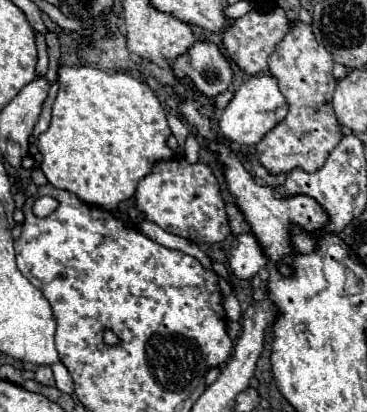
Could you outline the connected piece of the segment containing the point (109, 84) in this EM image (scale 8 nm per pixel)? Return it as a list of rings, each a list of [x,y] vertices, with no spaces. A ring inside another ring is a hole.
[[[60,67],[60,89],[52,105],[52,121],[48,131],[38,137],[38,149],[42,153],[42,171],[46,179],[58,187],[74,193],[84,203],[100,205],[104,209],[116,209],[122,201],[130,199],[142,177],[152,171],[154,161],[170,159],[174,153],[166,147],[166,139],[172,135],[166,113],[150,85],[138,81],[126,71],[106,73],[96,67]]]

